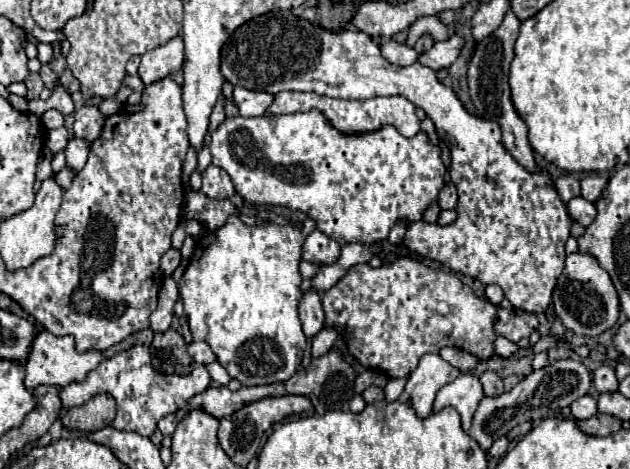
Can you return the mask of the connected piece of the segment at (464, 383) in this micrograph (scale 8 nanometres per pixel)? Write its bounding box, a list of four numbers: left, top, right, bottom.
[434,372,484,430]

